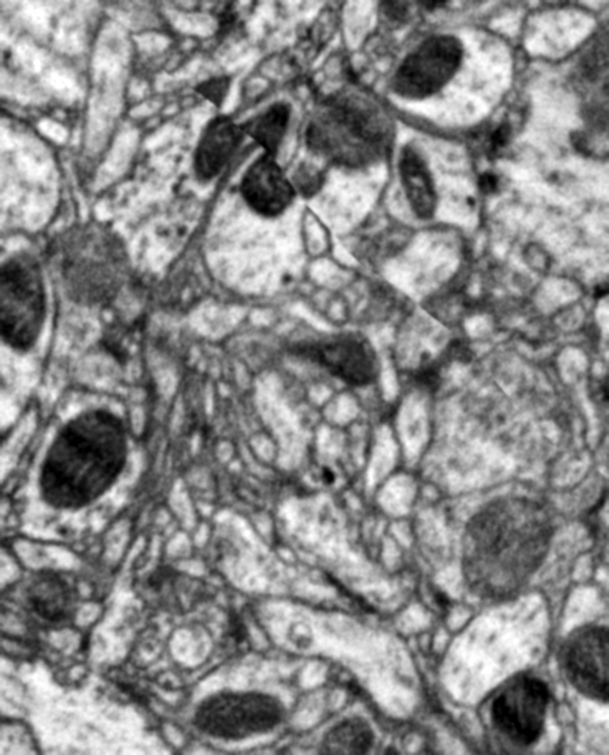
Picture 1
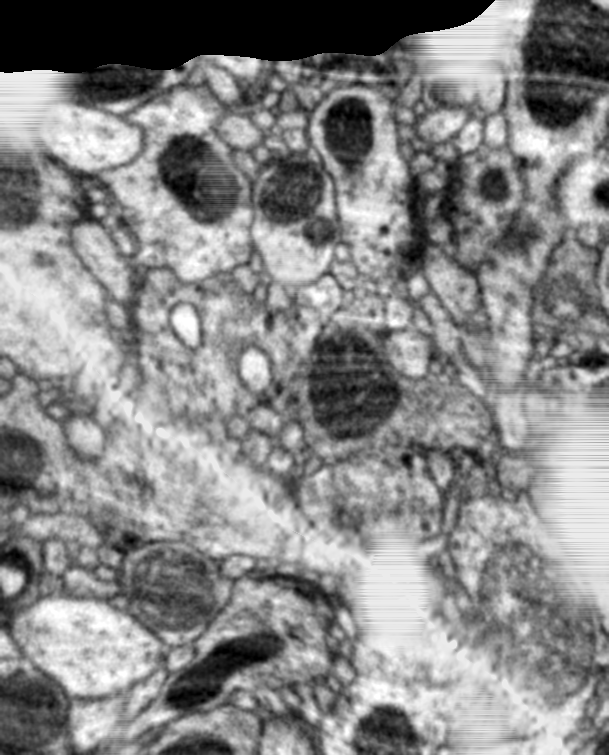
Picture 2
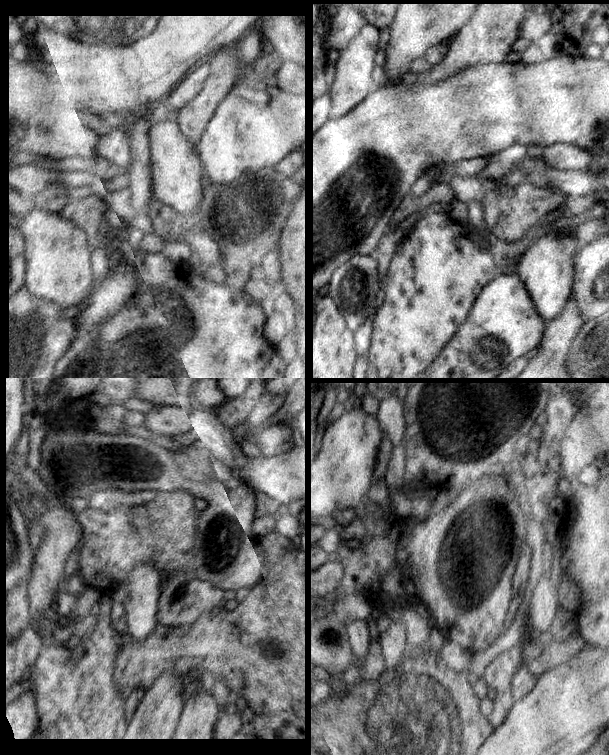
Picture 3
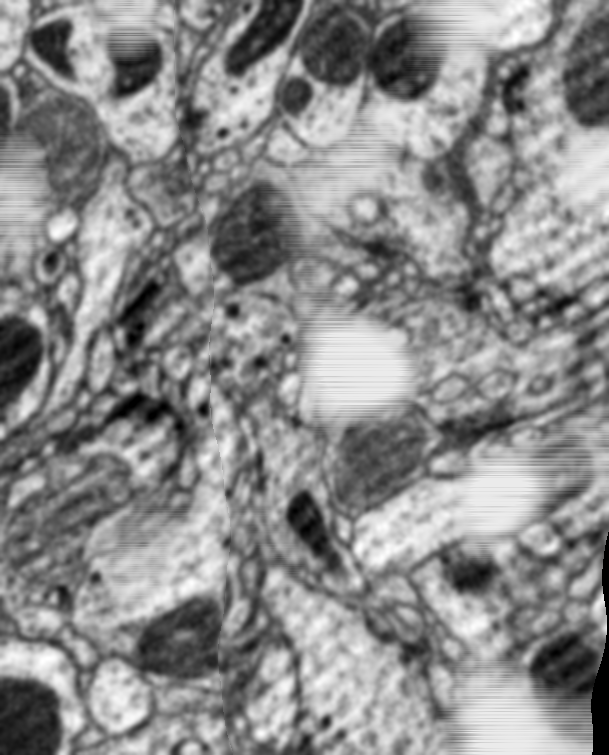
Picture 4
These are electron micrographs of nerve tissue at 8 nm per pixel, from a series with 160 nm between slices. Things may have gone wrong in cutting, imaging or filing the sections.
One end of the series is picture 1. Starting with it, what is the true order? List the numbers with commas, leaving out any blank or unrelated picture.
1, 4, 2, 3

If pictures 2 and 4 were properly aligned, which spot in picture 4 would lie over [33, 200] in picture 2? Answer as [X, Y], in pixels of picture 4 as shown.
[575, 75]

